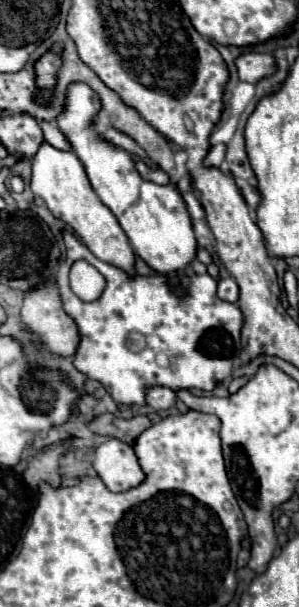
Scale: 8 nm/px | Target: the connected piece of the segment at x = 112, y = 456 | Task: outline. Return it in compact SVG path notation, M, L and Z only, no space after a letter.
M107 439L95 449L93 469L109 491L127 491L145 479L133 447L119 439Z

